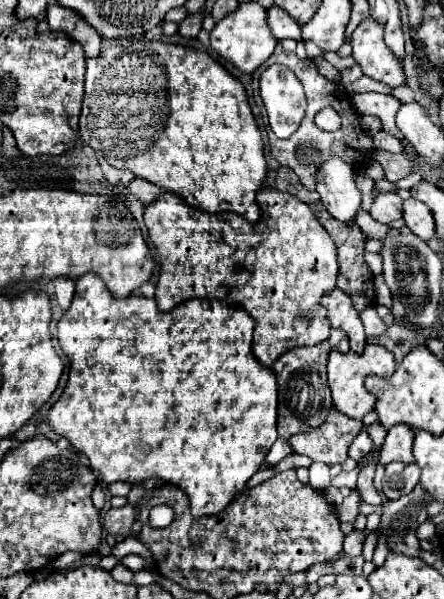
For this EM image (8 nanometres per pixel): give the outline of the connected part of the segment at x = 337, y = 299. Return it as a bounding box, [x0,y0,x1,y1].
[322,287,366,353]

